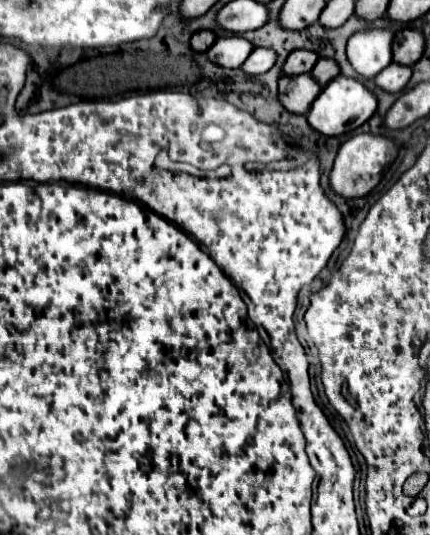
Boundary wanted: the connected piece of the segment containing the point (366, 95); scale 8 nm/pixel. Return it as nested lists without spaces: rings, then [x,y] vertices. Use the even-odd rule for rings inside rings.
[[[340,74],[332,82],[328,82],[320,96],[312,102],[310,112],[308,112],[308,122],[314,130],[320,130],[326,136],[338,136],[346,132],[354,132],[358,126],[362,126],[378,108],[378,98],[372,90],[368,90],[362,82],[356,78]]]

